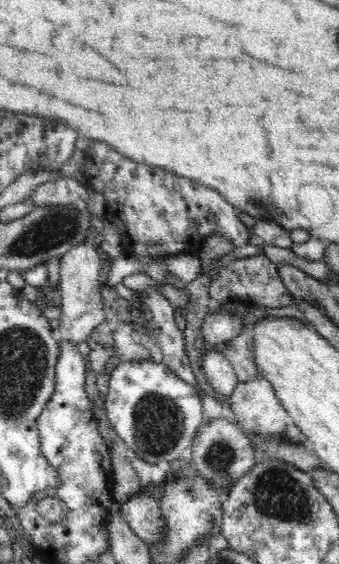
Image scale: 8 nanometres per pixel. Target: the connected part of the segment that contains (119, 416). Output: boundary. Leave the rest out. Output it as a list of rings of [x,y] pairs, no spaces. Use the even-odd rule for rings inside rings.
[[[150,360],[120,362],[115,366],[109,377],[105,406],[111,427],[137,457],[149,464],[159,464],[161,460],[183,461],[205,416],[198,388],[175,375],[167,364]]]

